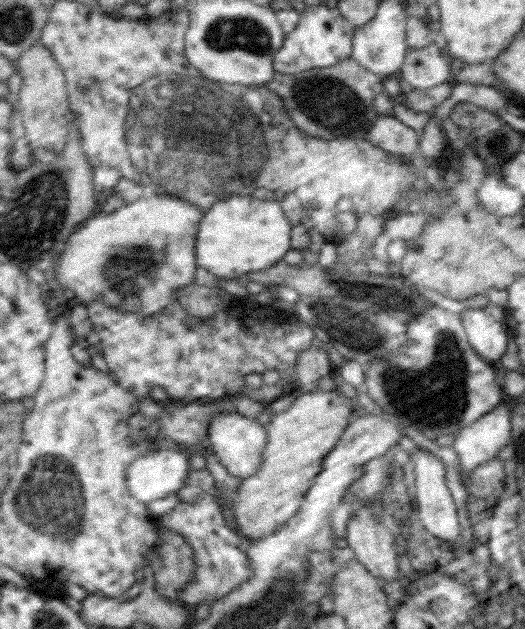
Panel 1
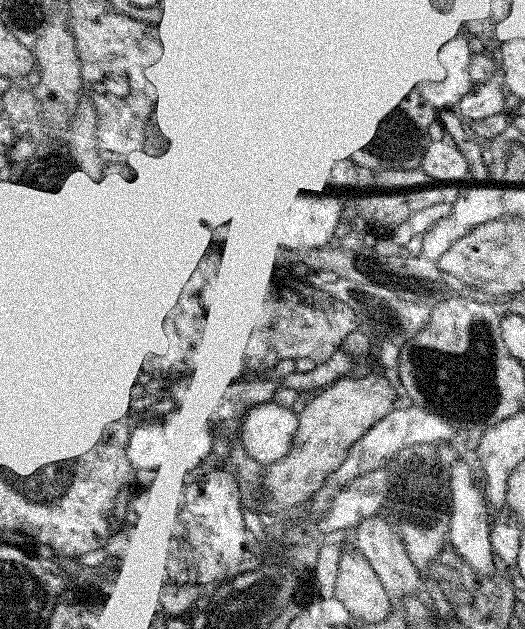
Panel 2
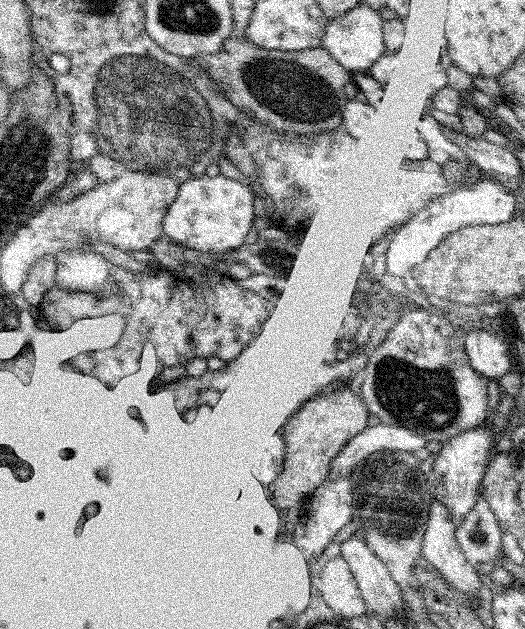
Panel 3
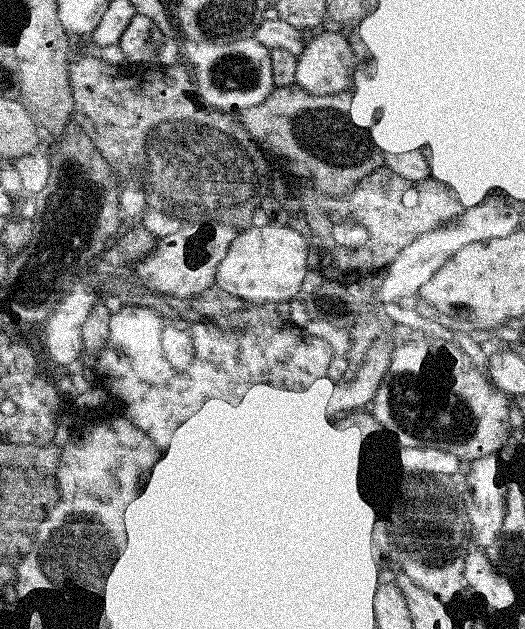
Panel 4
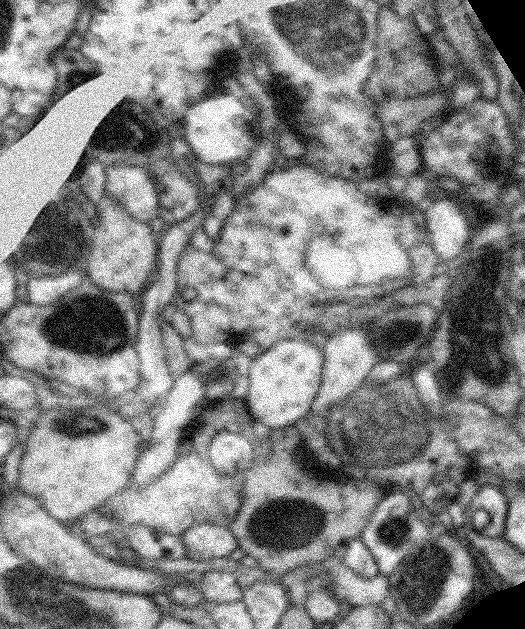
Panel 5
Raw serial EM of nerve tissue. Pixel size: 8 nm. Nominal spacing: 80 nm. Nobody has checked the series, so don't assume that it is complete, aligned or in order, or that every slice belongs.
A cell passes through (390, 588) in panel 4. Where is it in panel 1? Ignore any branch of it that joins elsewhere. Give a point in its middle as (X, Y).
(357, 595)

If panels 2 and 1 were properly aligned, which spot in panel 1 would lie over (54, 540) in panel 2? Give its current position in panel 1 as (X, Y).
(85, 583)

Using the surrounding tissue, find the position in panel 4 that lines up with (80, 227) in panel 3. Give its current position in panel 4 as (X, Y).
(131, 290)

